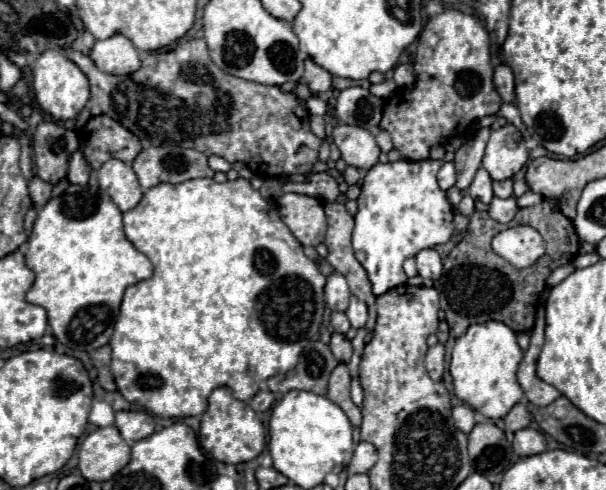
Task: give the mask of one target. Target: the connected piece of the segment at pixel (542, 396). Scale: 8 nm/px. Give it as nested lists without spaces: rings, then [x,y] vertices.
[[[538,312],[536,316],[536,326],[532,330],[532,338],[530,338],[530,346],[528,350],[524,352],[524,360],[520,362],[518,366],[518,382],[526,394],[526,398],[534,404],[534,406],[548,406],[552,404],[560,392],[542,382],[538,376],[536,376],[536,362],[538,362],[538,356],[540,356],[540,350],[542,350],[542,344],[544,344],[544,314]]]

